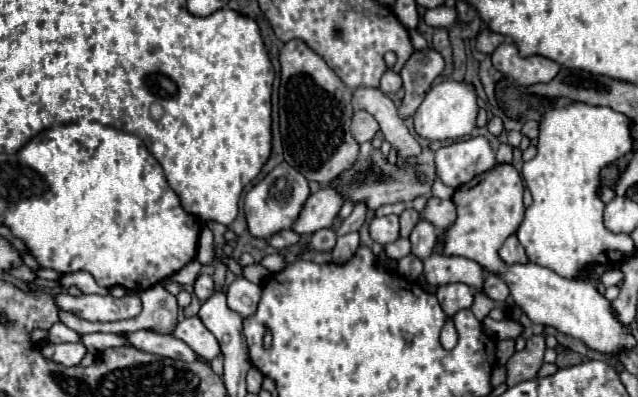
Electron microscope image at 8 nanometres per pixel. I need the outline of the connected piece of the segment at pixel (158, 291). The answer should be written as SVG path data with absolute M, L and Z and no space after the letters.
M161 284L143 290L143 312L137 318L131 320L119 320L119 322L87 322L81 320L69 312L59 312L59 320L67 324L69 328L89 334L89 332L137 332L143 328L157 330L161 334L169 334L173 326L177 324L177 300L173 294L169 294Z

